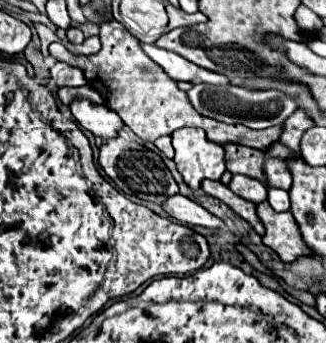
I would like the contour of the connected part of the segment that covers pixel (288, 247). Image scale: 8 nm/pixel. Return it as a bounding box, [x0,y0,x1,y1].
[257,200,309,262]

